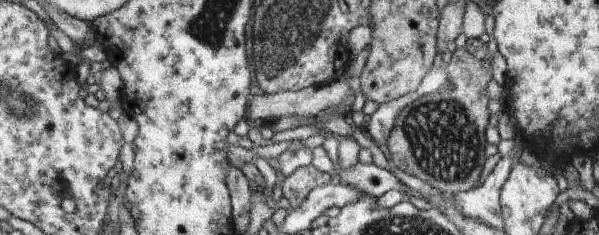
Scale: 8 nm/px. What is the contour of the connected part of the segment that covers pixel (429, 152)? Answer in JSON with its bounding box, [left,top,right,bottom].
[385,39,492,194]

